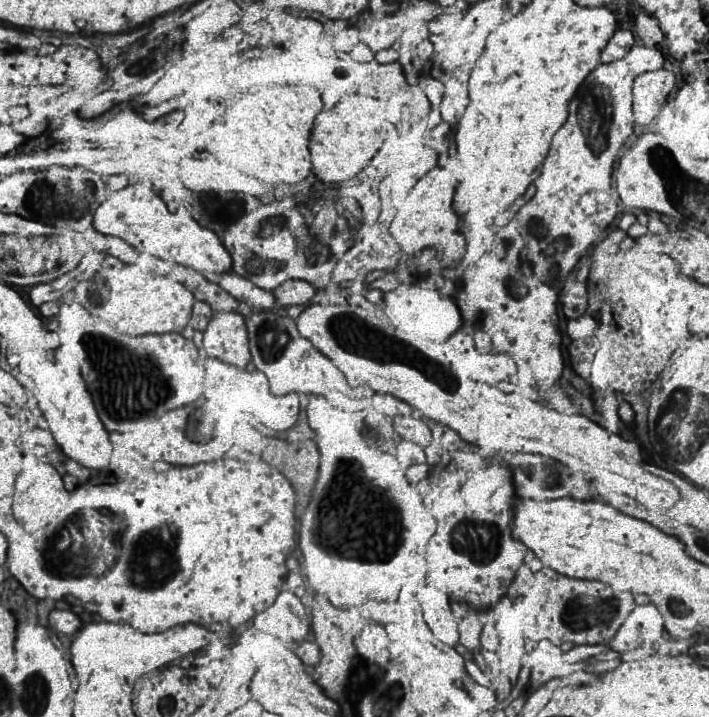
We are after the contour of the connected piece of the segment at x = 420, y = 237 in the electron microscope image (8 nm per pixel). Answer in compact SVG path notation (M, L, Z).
M434 167L430 173L426 173L414 185L414 189L404 199L402 207L396 211L396 217L390 225L390 235L400 245L402 253L416 257L428 247L440 251L442 243L446 243L446 239L452 233L456 233L456 229L460 225L460 217L452 209L456 185L458 185L456 177L452 175L452 171L448 171L444 167Z

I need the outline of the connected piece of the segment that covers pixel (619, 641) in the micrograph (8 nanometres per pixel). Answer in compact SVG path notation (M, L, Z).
M636 605L634 611L626 617L614 639L610 641L610 649L624 653L636 649L640 645L652 645L660 641L664 635L664 619L660 611L652 605Z

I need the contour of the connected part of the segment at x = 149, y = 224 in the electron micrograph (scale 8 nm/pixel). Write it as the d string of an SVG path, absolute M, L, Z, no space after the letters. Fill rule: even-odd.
M130 185L108 195L108 199L94 213L94 227L104 235L124 239L138 251L146 251L170 263L192 267L202 275L226 273L232 267L232 257L214 231L198 225L184 207L178 207L176 213L170 213L160 195L148 193L144 187Z

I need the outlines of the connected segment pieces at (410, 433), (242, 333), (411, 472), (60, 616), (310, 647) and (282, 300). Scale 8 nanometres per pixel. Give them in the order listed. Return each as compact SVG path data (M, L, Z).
M394 417L394 431L400 437L404 437L408 441L414 441L422 447L426 447L432 439L428 425L420 417Z
M236 311L214 313L204 331L204 349L208 357L222 359L238 369L244 369L250 361L244 317Z
M414 463L414 465L410 465L410 467L406 469L406 477L408 477L412 483L418 483L418 481L422 481L422 479L428 475L428 471L430 471L428 463Z
M54 609L50 613L50 627L62 635L74 637L78 633L78 629L82 627L82 621L76 613L72 613L70 609Z
M302 641L298 645L296 653L298 653L298 657L302 659L304 665L318 665L318 661L320 661L320 649L314 641Z
M286 281L280 287L274 289L274 297L276 303L282 307L290 307L290 305L308 305L314 297L316 289L310 287L310 283L306 281Z

